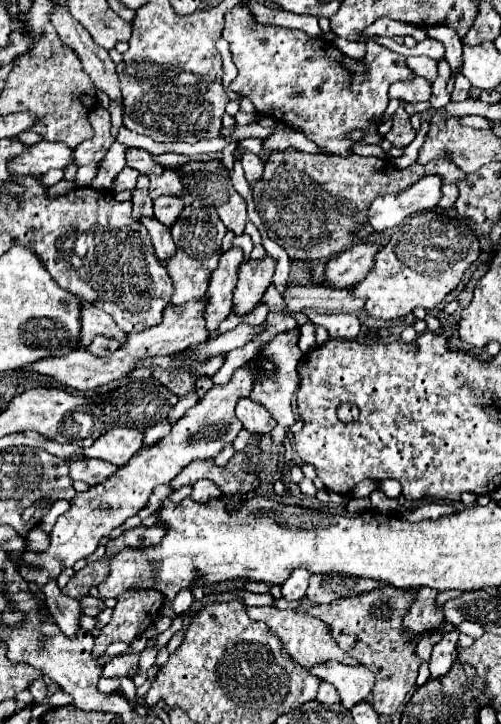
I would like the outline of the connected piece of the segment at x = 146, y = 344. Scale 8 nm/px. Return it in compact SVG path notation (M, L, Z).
M199 299L195 303L185 303L183 307L167 305L163 311L163 321L159 325L145 329L141 333L131 333L129 343L125 343L121 349L117 349L115 353L111 353L107 357L95 357L89 351L85 351L83 347L79 347L79 349L69 351L67 355L61 355L61 357L39 359L35 363L29 363L27 367L23 367L23 371L53 377L57 383L61 383L69 389L93 391L101 385L107 385L111 381L125 377L133 369L133 365L141 359L155 357L155 355L173 355L173 353L179 353L187 347L193 347L197 343L207 341L207 337L209 337L207 327L203 327L203 299Z

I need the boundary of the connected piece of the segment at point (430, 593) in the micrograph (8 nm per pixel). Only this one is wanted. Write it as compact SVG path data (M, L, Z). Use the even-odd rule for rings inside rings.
M419 589L419 595L415 597L409 613L405 615L403 625L409 627L411 633L429 633L437 631L439 625L443 623L443 609L435 607L435 597L437 591L433 589Z

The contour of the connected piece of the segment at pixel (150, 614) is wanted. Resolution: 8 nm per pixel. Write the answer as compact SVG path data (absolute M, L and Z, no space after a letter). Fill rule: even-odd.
M125 591L119 595L111 621L95 639L92 649L94 659L103 657L107 647L115 641L125 641L131 645L133 639L141 635L151 623L157 623L163 603L165 599L159 595L159 591Z

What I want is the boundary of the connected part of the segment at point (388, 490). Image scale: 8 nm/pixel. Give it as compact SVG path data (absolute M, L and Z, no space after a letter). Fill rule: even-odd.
M393 479L381 481L377 487L379 487L387 497L391 497L391 499L397 499L397 497L401 495L401 485L399 485L397 481L393 481Z

